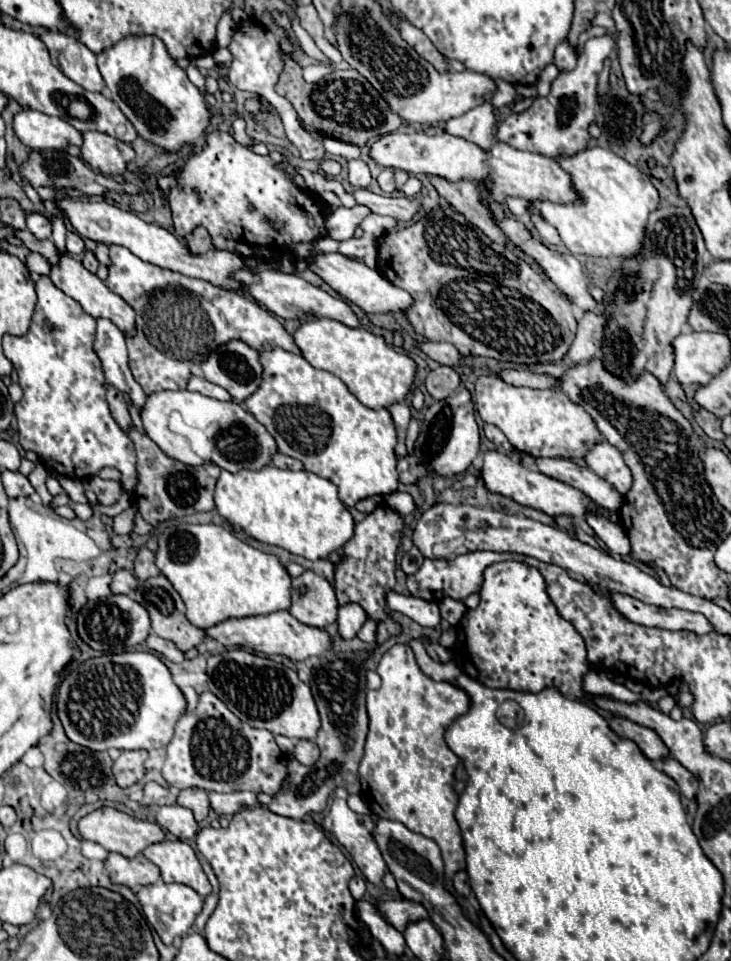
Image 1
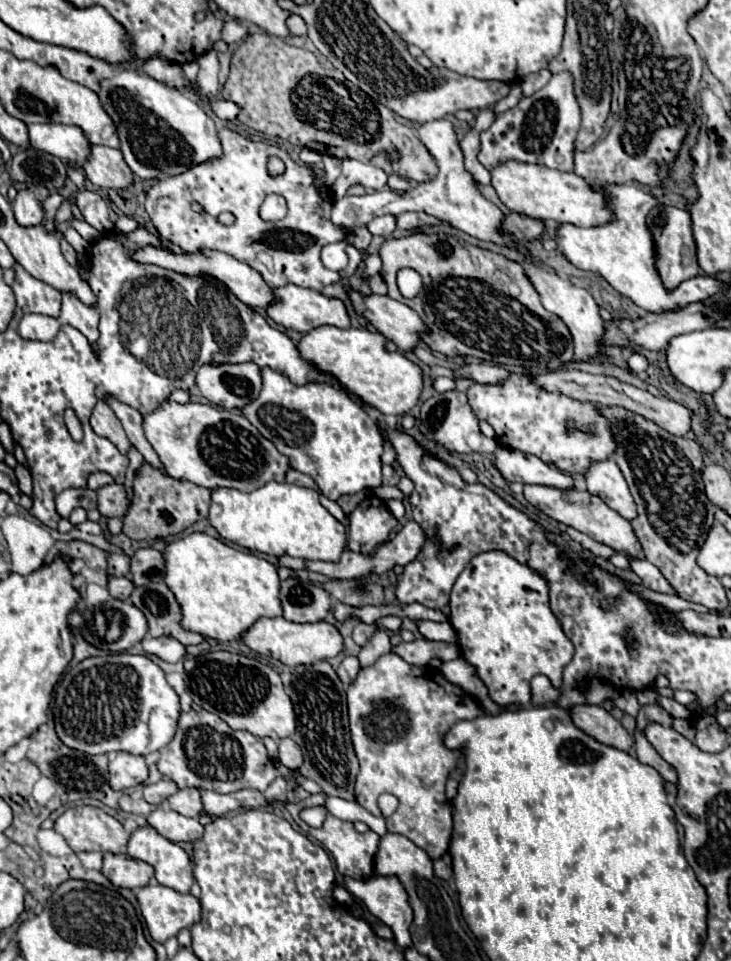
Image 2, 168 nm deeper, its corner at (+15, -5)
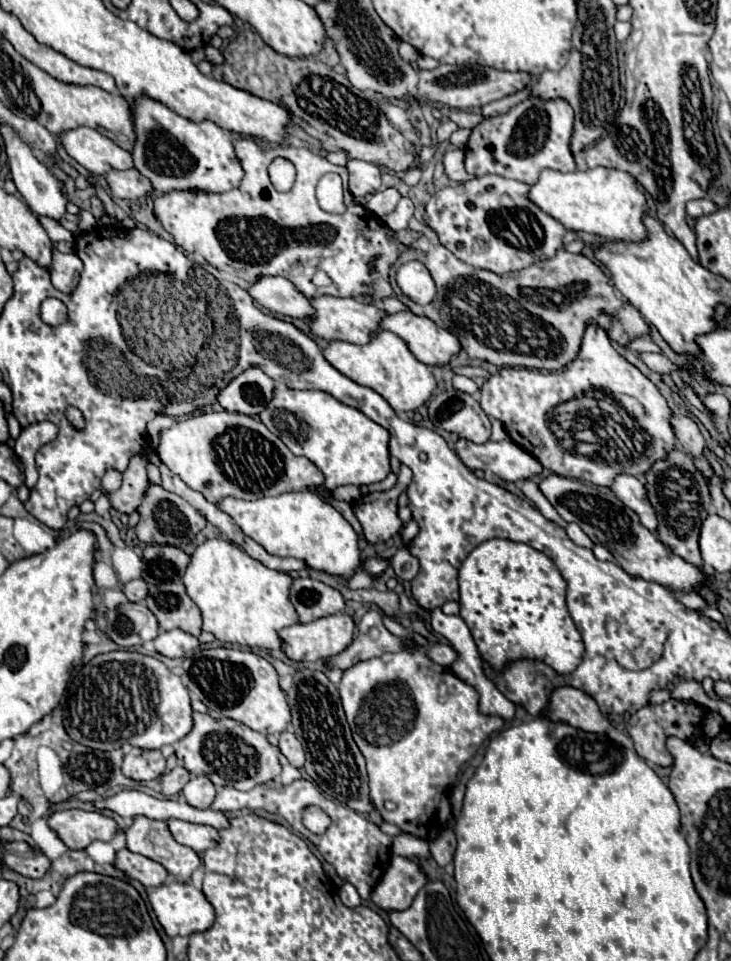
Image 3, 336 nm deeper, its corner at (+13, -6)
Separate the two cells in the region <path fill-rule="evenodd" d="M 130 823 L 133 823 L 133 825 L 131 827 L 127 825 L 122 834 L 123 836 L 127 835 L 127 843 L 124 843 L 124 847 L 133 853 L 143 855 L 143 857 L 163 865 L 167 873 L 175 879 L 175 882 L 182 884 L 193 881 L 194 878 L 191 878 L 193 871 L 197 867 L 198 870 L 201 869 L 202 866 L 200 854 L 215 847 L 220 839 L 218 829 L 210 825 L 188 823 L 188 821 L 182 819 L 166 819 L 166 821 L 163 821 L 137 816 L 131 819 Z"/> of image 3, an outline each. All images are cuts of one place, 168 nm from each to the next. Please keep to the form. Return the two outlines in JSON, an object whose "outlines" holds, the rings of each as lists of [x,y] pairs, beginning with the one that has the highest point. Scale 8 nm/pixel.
{"outlines":[[[[137,816],[131,819],[130,823],[133,823],[133,825],[131,825],[131,827],[127,825],[122,834],[123,836],[127,835],[127,843],[124,843],[126,849],[163,865],[167,873],[169,873],[177,883],[184,884],[193,881],[194,878],[191,878],[193,871],[195,871],[197,867],[198,870],[201,869],[202,866],[200,854],[193,851],[190,847],[184,847],[184,845],[177,843],[169,832],[165,821],[149,819],[145,816]]],[[[166,819],[165,824],[177,843],[190,847],[198,854],[203,854],[205,850],[215,847],[220,839],[218,829],[210,825],[188,823],[182,819]]]]}

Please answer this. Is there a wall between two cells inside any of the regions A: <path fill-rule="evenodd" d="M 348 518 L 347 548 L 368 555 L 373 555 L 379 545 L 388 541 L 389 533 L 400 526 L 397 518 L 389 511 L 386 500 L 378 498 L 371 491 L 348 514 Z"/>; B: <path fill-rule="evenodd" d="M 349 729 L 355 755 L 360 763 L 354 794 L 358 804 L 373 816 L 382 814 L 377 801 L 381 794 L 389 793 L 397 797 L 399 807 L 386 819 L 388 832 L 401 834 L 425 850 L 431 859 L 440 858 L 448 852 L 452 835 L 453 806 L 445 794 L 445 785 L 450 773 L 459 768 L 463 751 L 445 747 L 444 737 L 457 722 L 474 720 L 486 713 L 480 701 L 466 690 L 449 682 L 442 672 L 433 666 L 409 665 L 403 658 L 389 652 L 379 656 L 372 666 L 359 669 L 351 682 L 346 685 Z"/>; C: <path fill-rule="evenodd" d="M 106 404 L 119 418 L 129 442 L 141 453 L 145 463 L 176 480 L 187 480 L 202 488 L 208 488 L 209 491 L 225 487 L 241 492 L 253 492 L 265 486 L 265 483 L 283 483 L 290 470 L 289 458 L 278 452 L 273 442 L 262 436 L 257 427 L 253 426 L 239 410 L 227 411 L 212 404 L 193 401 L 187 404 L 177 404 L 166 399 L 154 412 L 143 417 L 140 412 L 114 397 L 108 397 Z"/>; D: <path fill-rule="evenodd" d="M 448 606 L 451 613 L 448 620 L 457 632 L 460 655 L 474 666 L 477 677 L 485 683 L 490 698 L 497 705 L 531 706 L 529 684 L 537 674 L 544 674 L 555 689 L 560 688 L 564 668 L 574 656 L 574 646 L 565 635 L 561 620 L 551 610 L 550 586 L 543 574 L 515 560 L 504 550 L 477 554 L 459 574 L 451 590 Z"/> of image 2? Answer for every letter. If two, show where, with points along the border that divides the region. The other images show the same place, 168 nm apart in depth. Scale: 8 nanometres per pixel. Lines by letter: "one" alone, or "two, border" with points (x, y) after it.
A: one
B: one
C: two, border (144, 417), (142, 419), (144, 435), (166, 472)
D: one

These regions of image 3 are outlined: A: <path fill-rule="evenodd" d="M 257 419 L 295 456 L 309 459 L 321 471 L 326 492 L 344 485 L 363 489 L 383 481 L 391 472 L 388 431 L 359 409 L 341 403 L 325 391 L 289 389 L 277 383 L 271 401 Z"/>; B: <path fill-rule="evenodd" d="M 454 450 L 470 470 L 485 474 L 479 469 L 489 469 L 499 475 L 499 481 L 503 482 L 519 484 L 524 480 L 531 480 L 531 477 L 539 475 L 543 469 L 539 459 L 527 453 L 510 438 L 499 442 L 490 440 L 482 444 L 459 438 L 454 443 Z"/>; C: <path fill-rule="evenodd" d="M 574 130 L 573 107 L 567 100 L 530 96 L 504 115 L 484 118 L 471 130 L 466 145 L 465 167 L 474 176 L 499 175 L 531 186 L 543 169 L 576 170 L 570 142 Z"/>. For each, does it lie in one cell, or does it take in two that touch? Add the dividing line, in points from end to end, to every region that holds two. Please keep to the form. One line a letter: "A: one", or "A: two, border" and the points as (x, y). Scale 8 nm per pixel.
A: one
B: one
C: one

